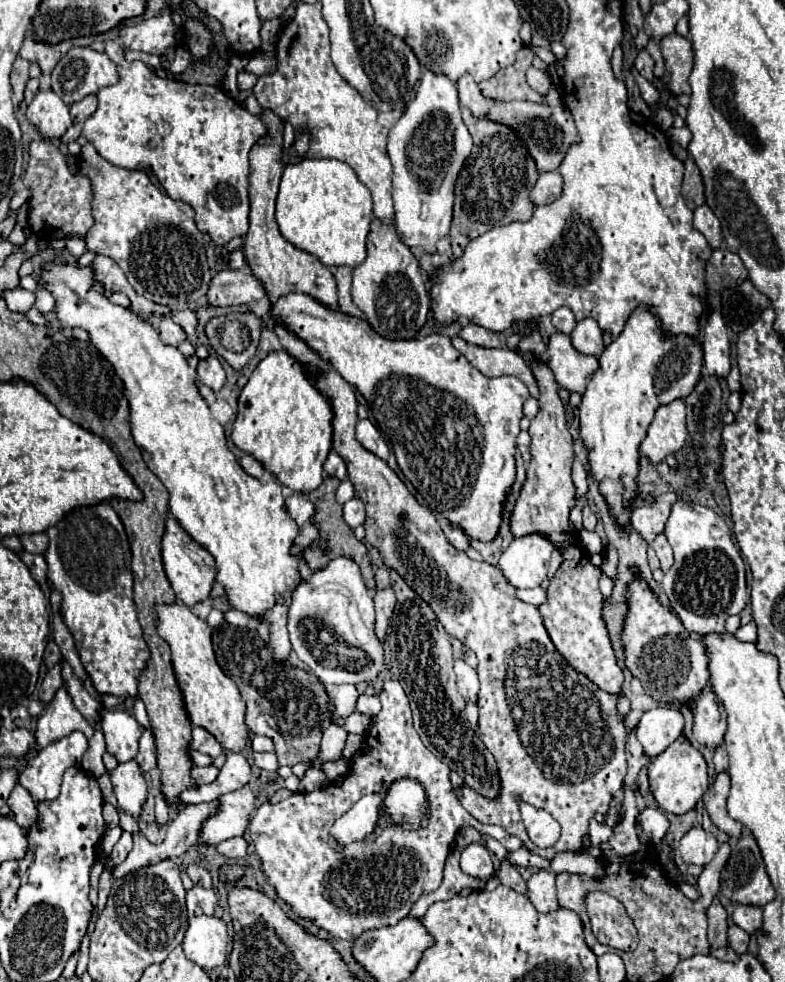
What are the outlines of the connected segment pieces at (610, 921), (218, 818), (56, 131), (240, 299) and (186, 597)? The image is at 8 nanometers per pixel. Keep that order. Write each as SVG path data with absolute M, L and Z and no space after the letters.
M588 893L586 911L592 923L592 933L602 945L614 947L618 951L634 951L638 945L638 935L624 905L606 893Z
M244 785L238 791L220 795L216 801L218 811L210 815L200 829L200 839L204 841L204 845L218 845L224 839L244 835L256 797L252 789Z
M52 89L38 91L26 109L26 117L32 125L36 125L42 137L60 139L72 123L68 109L70 107Z
M220 271L212 281L206 293L206 299L212 307L236 307L242 303L252 303L262 299L266 293L258 279L246 271Z
M174 515L166 517L166 531L162 537L162 561L166 577L176 593L176 601L184 603L186 607L192 607L194 603L204 601L210 595L212 583L216 579L216 563L206 549L202 549L190 539L190 535L178 525Z

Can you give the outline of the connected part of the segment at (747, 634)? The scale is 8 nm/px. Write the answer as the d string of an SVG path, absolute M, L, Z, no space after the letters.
M750 621L748 625L742 625L742 627L734 633L734 637L736 637L738 641L742 641L742 643L754 643L754 641L756 641L756 627L754 627L754 623Z

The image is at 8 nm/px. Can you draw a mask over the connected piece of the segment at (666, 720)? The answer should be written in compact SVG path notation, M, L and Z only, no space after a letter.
M660 705L642 715L636 725L636 737L644 745L648 757L656 757L674 743L684 729L684 717L678 707Z

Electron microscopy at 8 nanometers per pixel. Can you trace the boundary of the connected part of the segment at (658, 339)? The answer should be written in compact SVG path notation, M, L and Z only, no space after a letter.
M638 305L624 331L598 357L600 369L590 379L580 403L580 437L588 447L592 475L612 507L618 523L630 521L630 501L636 497L638 447L660 405L686 399L702 377L704 351L700 337L666 335L648 305Z

